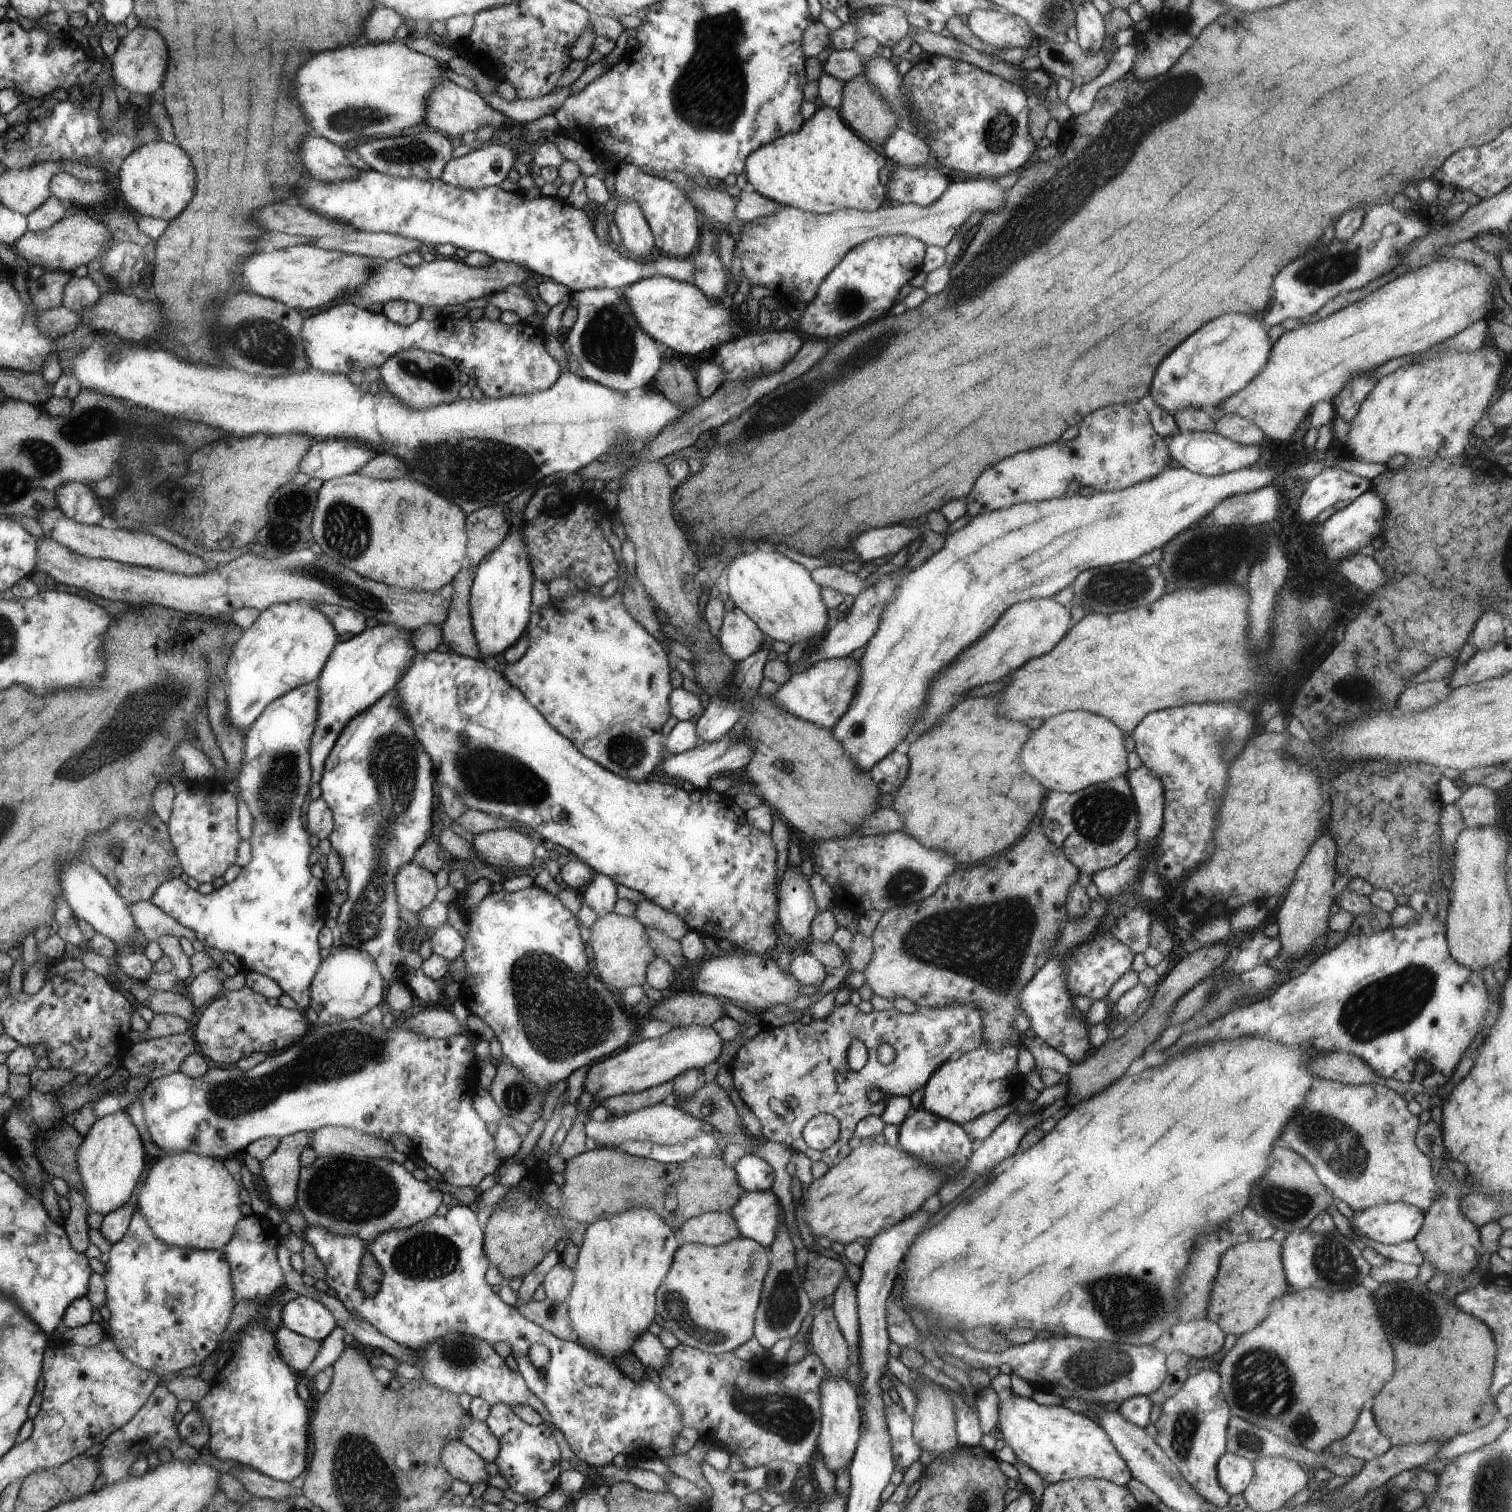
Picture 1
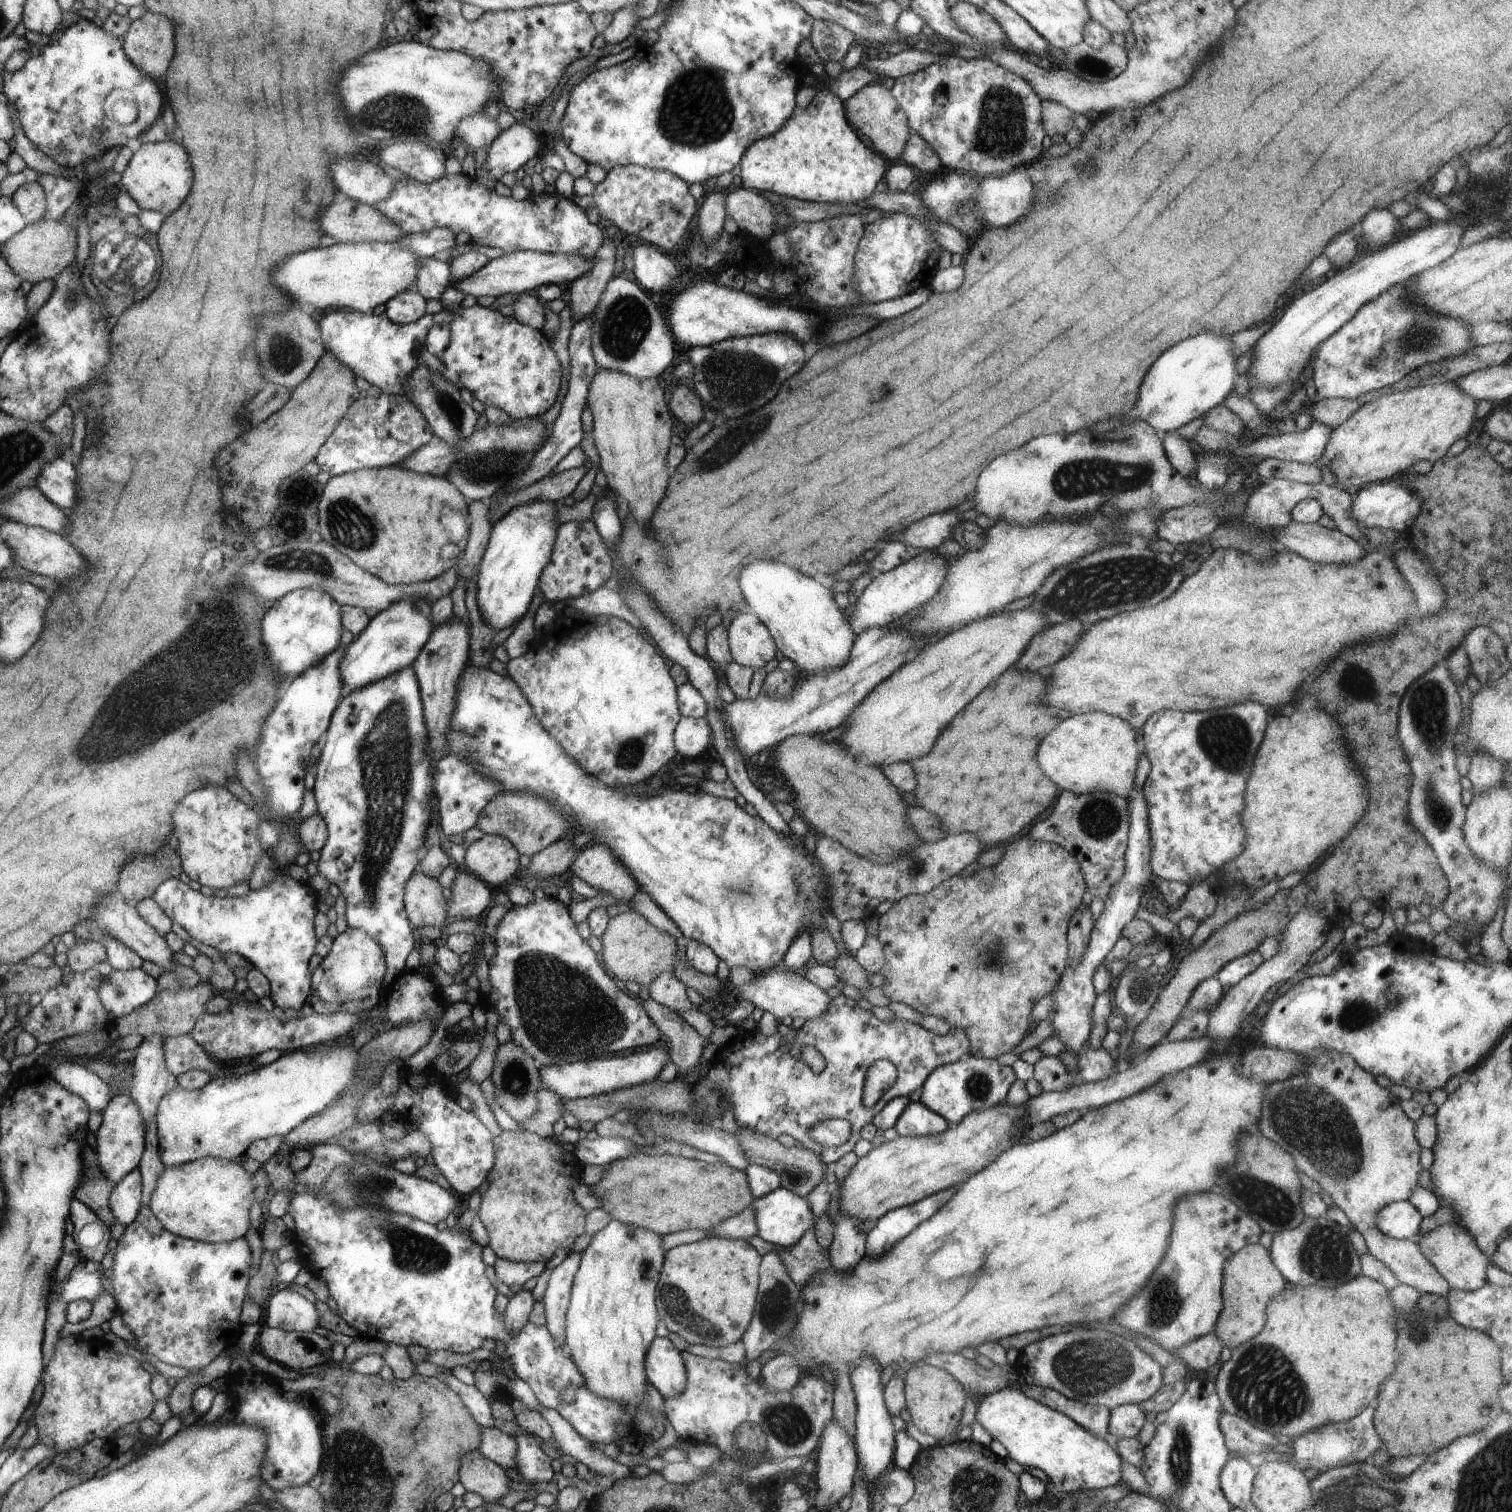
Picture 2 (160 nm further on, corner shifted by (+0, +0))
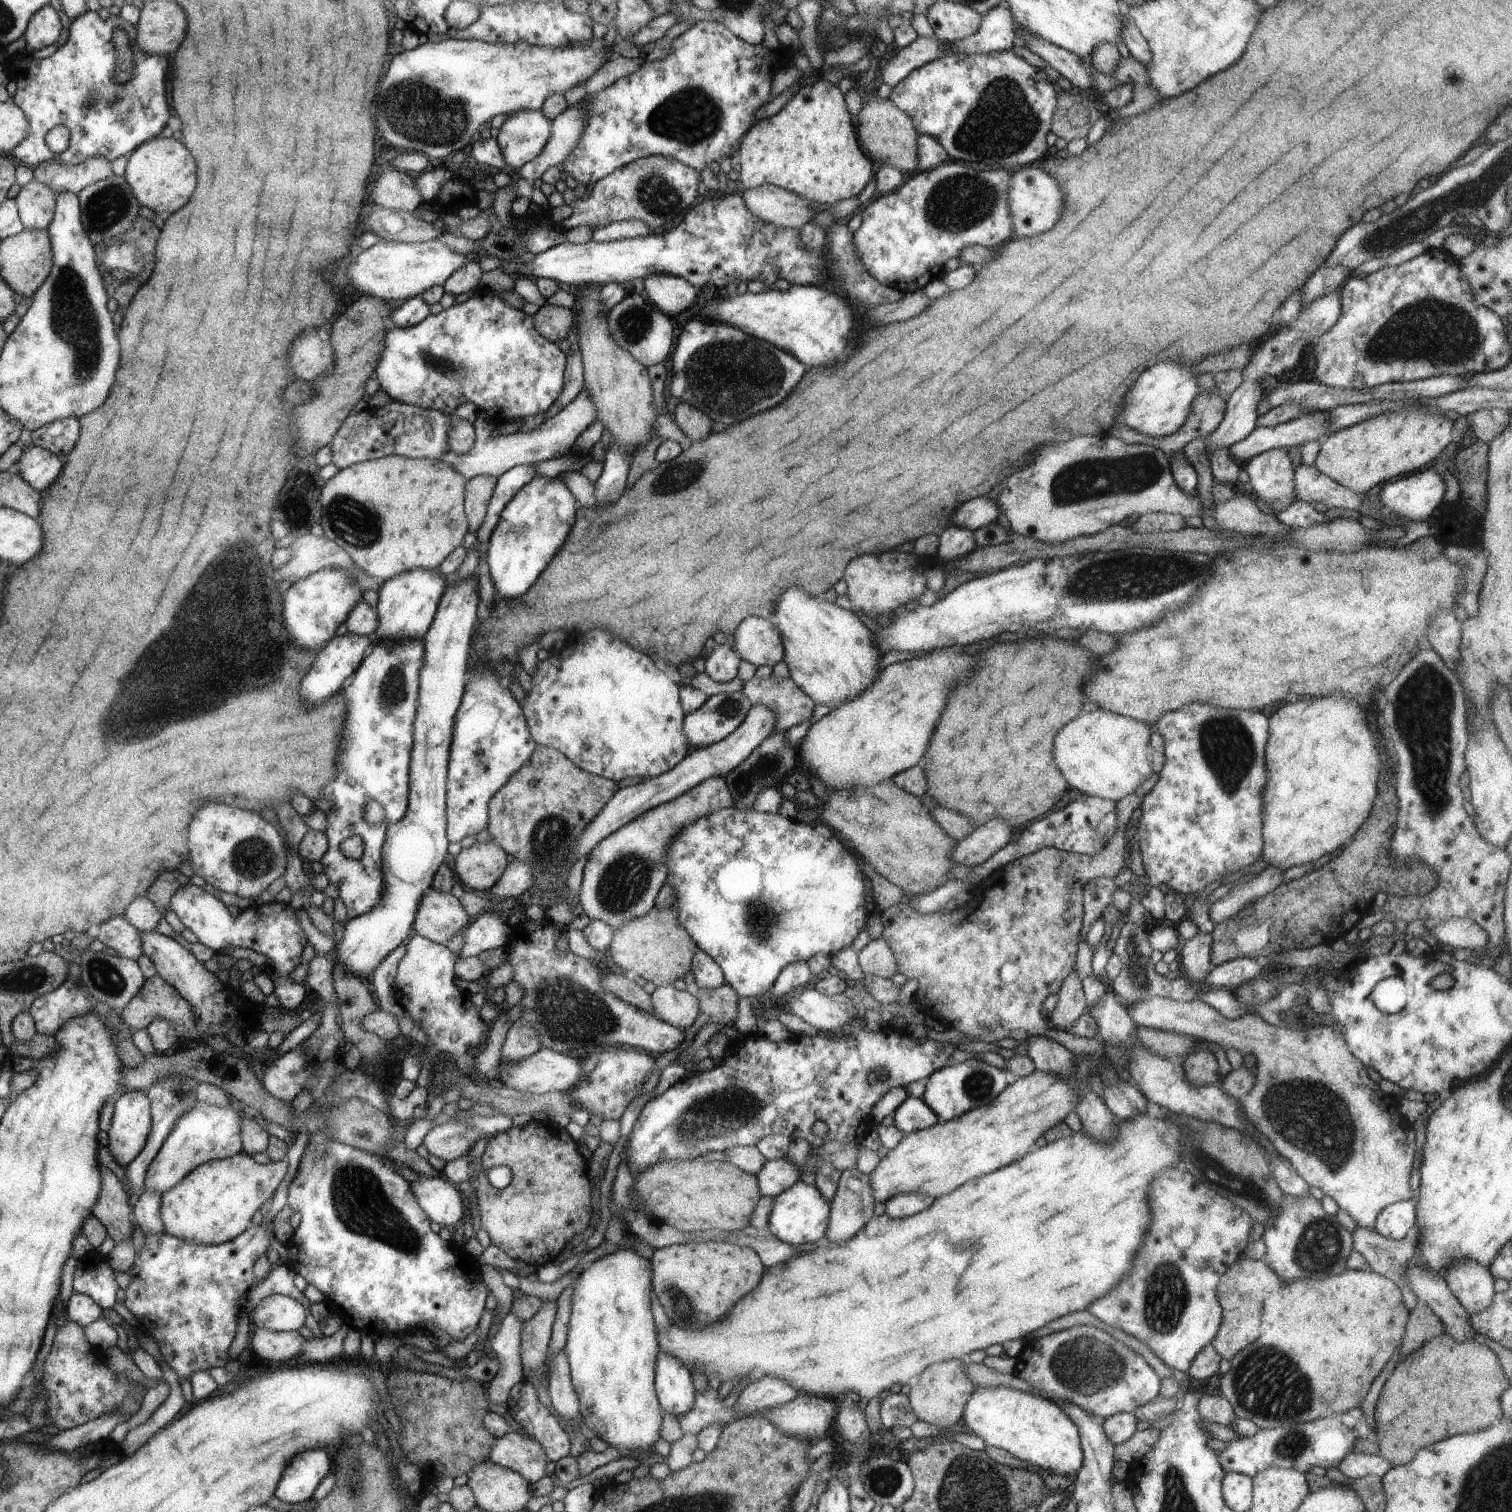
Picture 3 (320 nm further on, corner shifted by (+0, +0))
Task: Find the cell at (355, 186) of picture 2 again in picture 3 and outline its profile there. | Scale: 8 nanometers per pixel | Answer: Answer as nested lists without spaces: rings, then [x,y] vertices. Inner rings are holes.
[[[393,168],[374,182],[372,198],[376,205],[407,213],[426,202],[416,186],[416,176]]]

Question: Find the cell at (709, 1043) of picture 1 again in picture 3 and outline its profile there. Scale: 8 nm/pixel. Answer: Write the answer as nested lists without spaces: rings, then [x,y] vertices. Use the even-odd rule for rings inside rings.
[[[540,1047],[540,1050],[519,1061],[502,1061],[497,1068],[499,1074],[498,1082],[509,1089],[516,1089],[523,1093],[546,1094],[551,1092],[562,1093],[570,1087],[576,1086],[576,1083],[583,1075],[583,1067],[579,1060],[568,1057],[560,1051]]]

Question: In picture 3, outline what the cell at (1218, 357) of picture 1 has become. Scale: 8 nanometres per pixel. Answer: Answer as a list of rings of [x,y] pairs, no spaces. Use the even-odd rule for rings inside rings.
[[[1160,362],[1158,366],[1152,366],[1150,370],[1146,370],[1130,388],[1130,394],[1132,396],[1124,396],[1124,408],[1120,412],[1120,418],[1118,422],[1128,426],[1140,434],[1146,434],[1146,436],[1154,437],[1165,437],[1166,435],[1174,434],[1177,430],[1180,430],[1180,427],[1185,423],[1185,420],[1188,418],[1188,413],[1190,412],[1193,400],[1196,398],[1196,395],[1204,389],[1201,386],[1198,386],[1198,382],[1195,377],[1201,374],[1192,374],[1190,368],[1193,369],[1197,364],[1193,364],[1192,367],[1180,366],[1176,362]]]

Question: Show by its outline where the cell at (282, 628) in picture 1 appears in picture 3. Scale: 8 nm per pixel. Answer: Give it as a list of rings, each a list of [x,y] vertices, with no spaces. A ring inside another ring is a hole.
[[[322,569],[297,580],[284,592],[284,614],[288,614],[288,634],[298,646],[308,646],[317,652],[333,639],[335,630],[347,620],[362,599],[363,590],[344,569]]]

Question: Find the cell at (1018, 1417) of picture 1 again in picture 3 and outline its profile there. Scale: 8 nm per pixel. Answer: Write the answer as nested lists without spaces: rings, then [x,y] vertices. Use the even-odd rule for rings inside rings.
[[[1006,1385],[974,1389],[961,1418],[965,1430],[972,1430],[988,1446],[1002,1448],[1022,1460],[1049,1470],[1050,1474],[1073,1475],[1084,1457],[1078,1427],[1054,1401]]]

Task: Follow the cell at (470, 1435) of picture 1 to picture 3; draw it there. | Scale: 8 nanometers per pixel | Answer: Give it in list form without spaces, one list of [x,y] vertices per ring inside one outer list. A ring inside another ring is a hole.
[[[514,1431],[495,1439],[489,1460],[518,1472],[530,1484],[547,1476],[546,1466],[550,1461],[536,1439]]]

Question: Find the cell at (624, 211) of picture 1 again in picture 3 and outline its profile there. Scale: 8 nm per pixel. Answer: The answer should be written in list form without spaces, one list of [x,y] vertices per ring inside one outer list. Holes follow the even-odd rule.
[[[652,273],[643,280],[645,297],[668,316],[678,316],[696,302],[698,288],[674,275]]]

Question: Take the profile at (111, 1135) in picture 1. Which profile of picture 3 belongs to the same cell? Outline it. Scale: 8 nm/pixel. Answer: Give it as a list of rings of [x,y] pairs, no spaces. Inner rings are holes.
[[[146,1090],[124,1092],[114,1102],[107,1147],[119,1165],[125,1167],[142,1152],[152,1125],[151,1102]]]

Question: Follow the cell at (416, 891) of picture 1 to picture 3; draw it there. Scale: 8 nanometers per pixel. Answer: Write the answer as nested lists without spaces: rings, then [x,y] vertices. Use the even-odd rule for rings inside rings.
[[[431,888],[421,901],[412,933],[445,945],[470,924],[470,916],[456,896]]]

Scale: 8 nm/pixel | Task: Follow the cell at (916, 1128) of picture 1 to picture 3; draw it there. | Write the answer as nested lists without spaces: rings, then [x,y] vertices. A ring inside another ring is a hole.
[[[908,1097],[894,1111],[894,1125],[905,1133],[913,1133],[938,1123],[936,1113],[923,1101],[916,1097]]]

